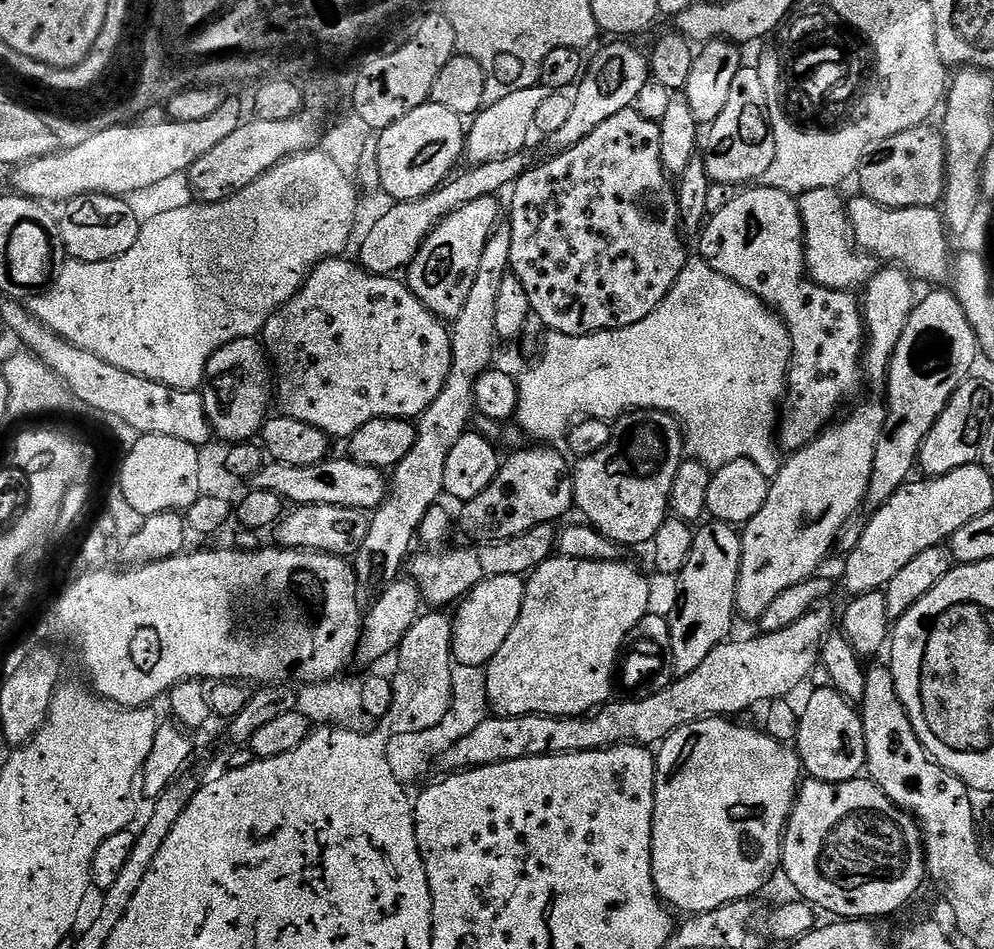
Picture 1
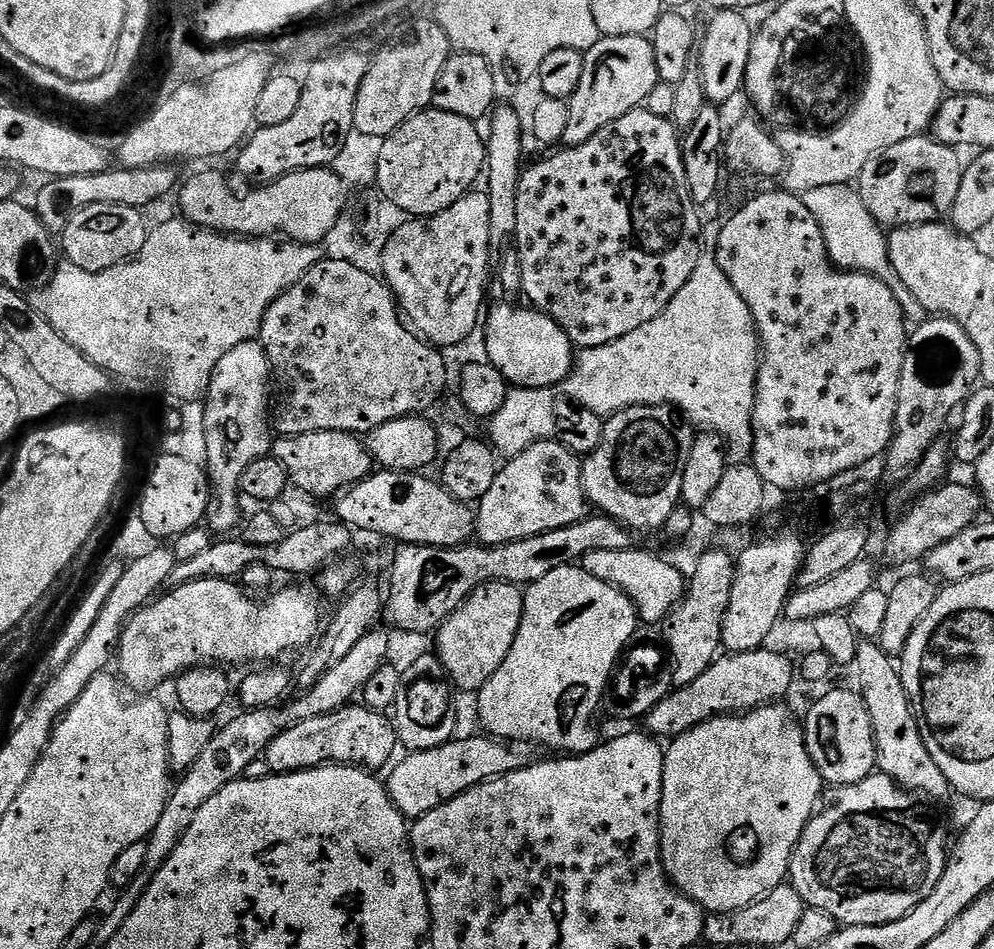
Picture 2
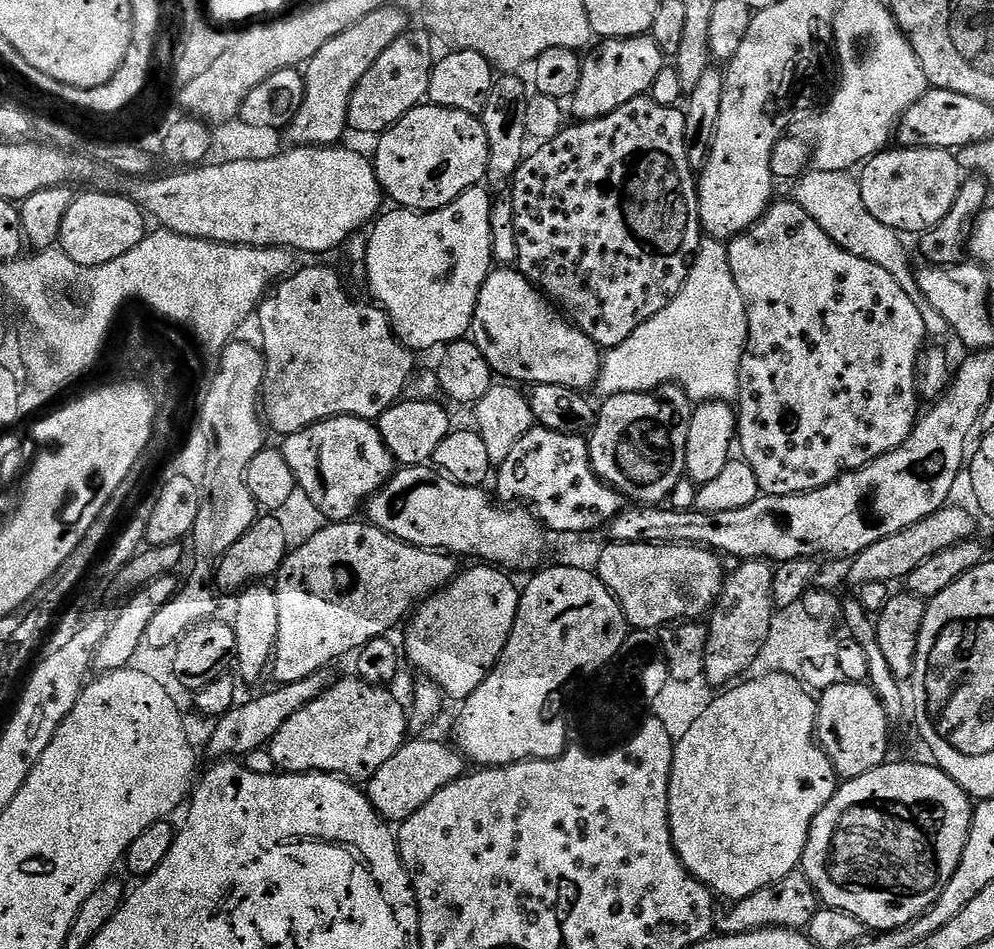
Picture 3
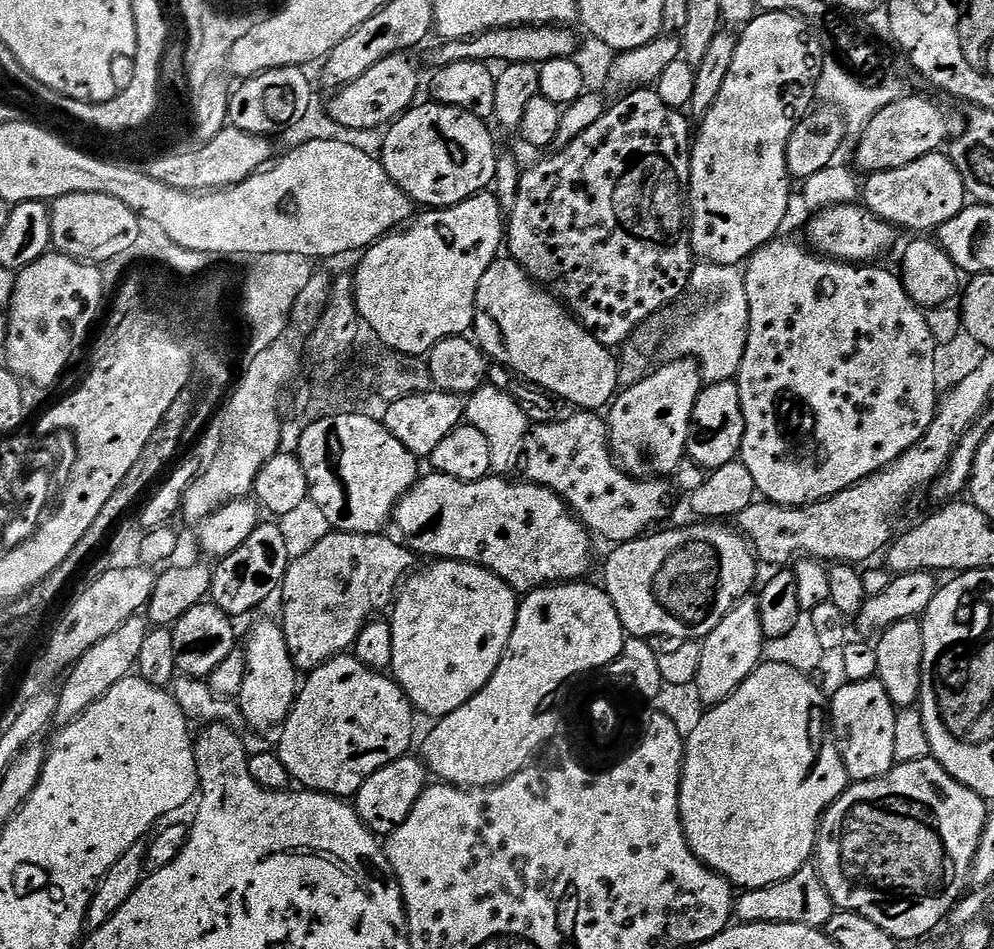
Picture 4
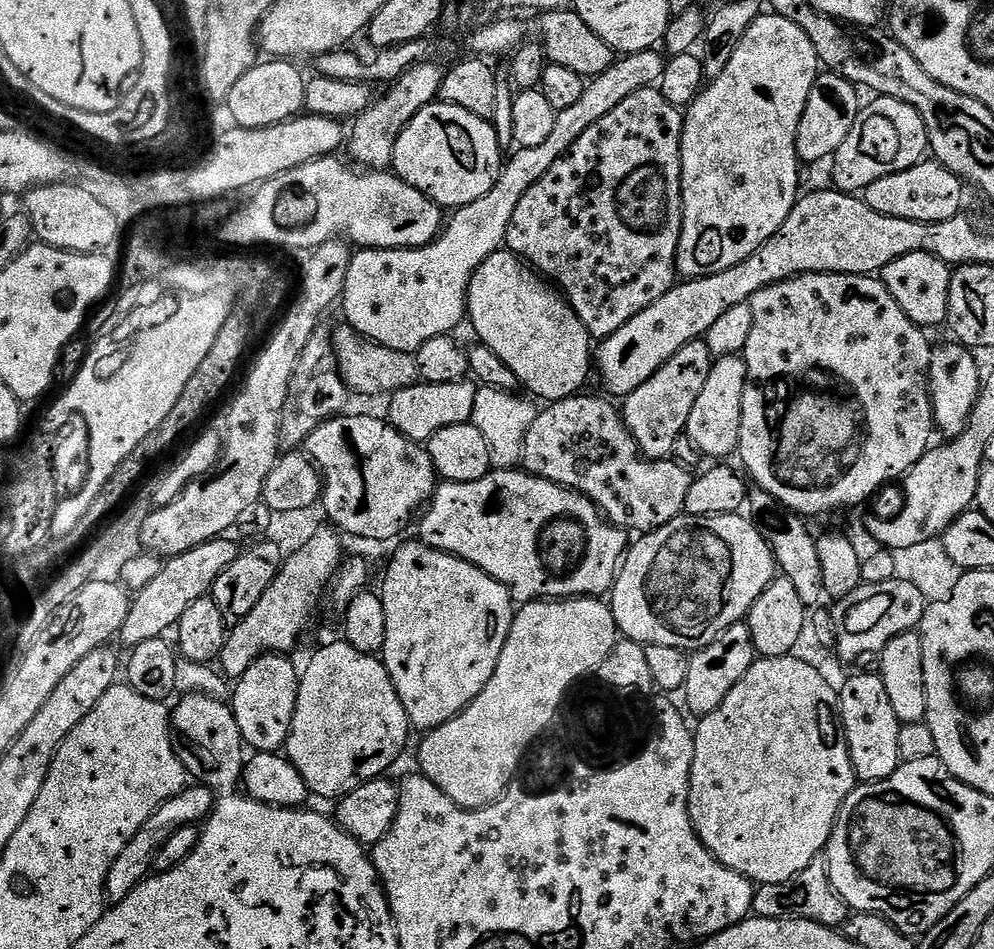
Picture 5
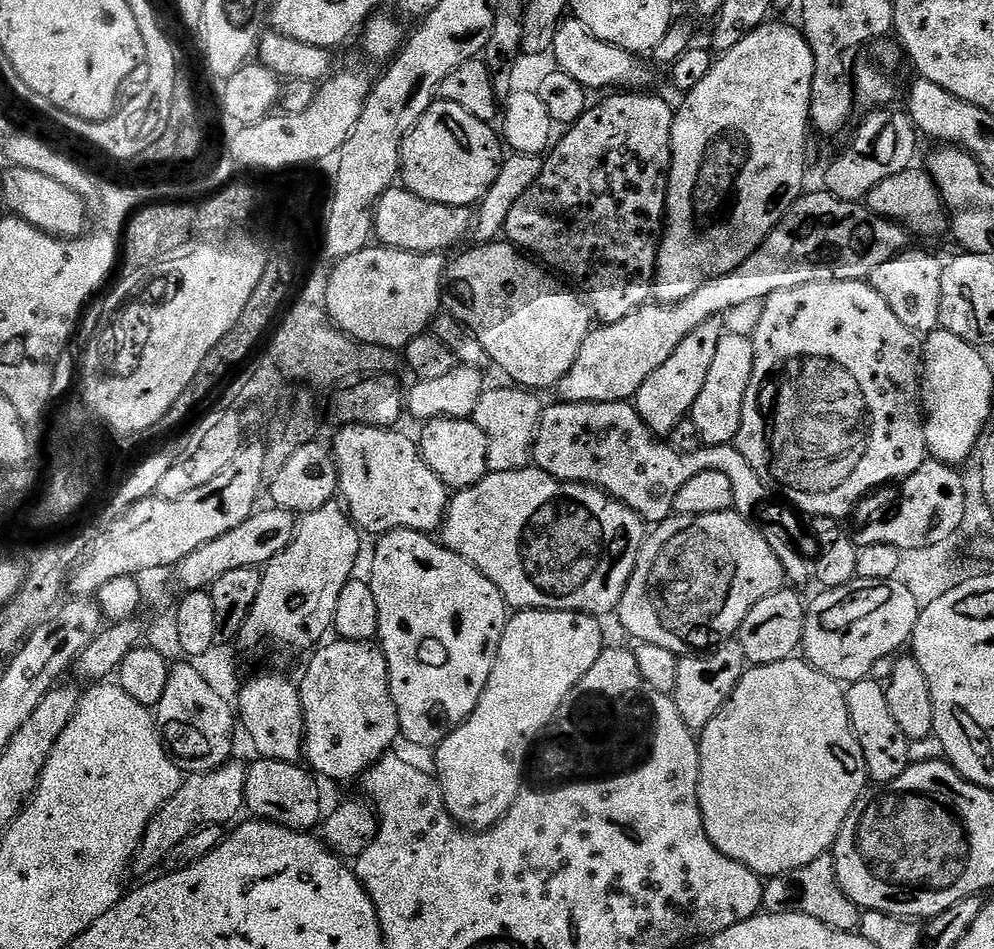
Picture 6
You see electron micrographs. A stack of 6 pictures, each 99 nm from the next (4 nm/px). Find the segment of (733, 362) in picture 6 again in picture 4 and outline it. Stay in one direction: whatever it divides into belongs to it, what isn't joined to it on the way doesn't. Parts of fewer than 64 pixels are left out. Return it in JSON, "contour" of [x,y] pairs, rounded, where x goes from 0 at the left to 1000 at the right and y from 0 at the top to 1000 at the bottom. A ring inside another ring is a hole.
{"contour":[[[727,400],[721,405],[705,408],[692,458],[691,484],[702,487],[702,491],[709,495],[725,493],[743,482],[747,460],[746,419],[739,400]]]}

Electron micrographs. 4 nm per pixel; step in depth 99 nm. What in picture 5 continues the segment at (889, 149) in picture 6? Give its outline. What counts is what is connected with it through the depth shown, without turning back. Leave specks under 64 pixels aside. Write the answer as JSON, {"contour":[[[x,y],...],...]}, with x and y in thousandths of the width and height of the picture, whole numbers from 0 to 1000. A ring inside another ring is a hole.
{"contour":[[[881,101],[866,113],[855,141],[851,141],[847,154],[843,154],[835,170],[836,197],[842,202],[868,203],[875,192],[883,192],[883,188],[915,179],[915,175],[931,168],[934,159],[934,138],[928,120],[924,120],[920,112],[911,112],[911,107],[903,107],[903,103]]]}

